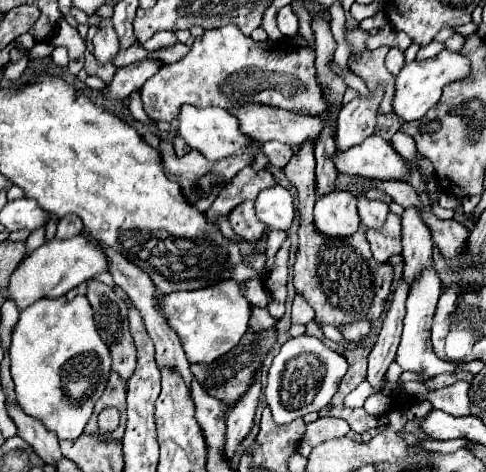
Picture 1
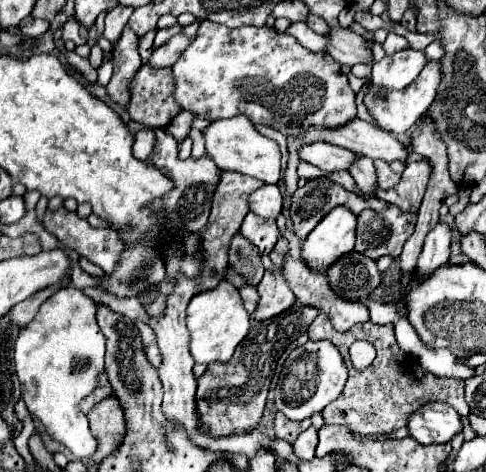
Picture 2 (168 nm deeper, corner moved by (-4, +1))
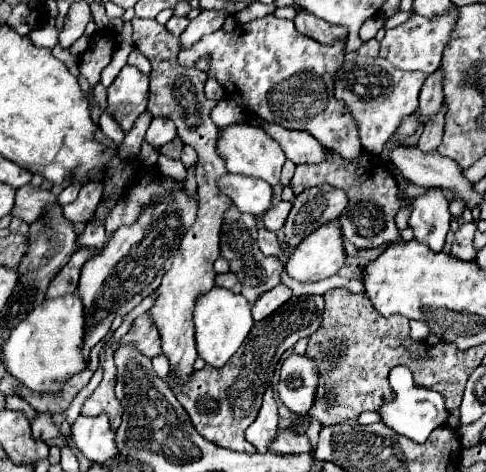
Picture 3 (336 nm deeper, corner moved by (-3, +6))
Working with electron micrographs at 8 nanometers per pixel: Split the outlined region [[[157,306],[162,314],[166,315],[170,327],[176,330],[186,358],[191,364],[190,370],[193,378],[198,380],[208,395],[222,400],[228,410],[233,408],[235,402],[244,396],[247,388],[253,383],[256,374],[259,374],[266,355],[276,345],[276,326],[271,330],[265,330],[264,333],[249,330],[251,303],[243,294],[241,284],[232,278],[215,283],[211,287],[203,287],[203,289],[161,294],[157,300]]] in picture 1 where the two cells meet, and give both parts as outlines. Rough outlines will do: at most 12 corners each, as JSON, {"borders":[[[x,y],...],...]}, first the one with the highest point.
{"borders":[[[232,278],[161,294],[190,364],[214,362],[249,330]],[[276,326],[247,330],[193,378],[228,410],[244,396],[276,345]]]}

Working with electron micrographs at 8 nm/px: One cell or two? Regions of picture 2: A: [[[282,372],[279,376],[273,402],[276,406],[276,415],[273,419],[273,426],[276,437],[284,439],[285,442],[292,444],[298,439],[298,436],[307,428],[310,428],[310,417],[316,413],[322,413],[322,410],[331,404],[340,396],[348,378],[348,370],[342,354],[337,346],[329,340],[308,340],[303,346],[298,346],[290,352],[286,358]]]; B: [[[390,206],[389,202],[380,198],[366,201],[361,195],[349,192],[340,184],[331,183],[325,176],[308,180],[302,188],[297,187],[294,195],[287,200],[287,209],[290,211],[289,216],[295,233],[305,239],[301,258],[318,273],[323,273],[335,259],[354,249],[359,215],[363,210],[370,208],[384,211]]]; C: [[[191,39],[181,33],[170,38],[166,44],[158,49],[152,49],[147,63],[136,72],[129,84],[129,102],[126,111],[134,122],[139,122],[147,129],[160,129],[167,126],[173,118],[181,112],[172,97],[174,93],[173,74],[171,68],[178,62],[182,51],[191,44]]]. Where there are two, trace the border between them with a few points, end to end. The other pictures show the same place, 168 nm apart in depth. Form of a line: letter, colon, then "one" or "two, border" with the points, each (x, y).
A: two, border (277, 411), (288, 419), (309, 419)
B: two, border (358, 215), (345, 205), (335, 205), (321, 218), (305, 238)
C: two, border (145, 64), (151, 68), (170, 69)

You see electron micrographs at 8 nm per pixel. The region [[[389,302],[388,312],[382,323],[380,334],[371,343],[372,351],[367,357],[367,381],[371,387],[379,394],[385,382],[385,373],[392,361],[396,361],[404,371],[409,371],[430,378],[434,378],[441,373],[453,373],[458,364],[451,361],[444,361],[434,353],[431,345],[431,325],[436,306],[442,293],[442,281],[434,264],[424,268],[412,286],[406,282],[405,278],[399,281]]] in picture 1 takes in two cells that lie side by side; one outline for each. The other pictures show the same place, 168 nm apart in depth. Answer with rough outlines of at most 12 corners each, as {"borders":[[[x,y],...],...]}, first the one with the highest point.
{"borders":[[[434,264],[424,268],[405,304],[395,361],[430,378],[453,373],[431,345],[442,293]],[[399,281],[367,357],[367,381],[379,394],[399,347],[409,284]]]}

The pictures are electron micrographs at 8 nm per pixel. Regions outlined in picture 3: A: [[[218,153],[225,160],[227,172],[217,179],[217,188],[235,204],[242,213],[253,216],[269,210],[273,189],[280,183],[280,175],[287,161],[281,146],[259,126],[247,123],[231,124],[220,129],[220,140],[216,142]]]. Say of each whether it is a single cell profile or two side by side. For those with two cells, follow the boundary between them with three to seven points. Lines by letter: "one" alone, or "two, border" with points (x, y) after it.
A: two, border (228, 172), (242, 173), (261, 178), (272, 187)

